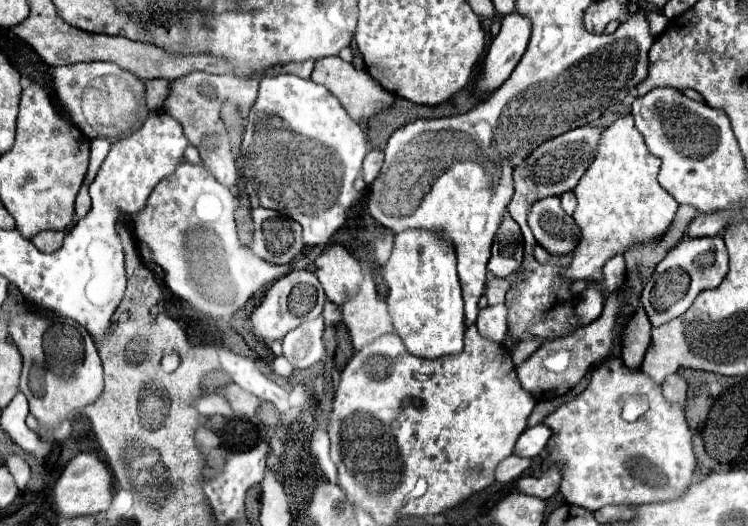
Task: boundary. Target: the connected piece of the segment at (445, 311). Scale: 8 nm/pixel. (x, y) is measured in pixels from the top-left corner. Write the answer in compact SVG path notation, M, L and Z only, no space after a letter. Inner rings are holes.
M406 230L396 236L382 276L390 288L386 304L392 324L410 354L434 360L462 352L466 324L452 242L444 242L444 238L436 238L426 230Z

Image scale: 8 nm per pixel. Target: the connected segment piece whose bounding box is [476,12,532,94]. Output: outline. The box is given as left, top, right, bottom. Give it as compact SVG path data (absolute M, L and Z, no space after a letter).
M512 12L502 18L500 34L492 40L490 50L484 58L484 66L476 82L476 94L492 92L508 80L512 70L520 62L522 54L526 52L530 34L532 22L528 20L528 16Z

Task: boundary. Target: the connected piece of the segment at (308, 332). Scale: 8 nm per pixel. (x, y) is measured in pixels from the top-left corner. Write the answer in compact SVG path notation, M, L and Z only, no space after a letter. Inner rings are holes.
M316 318L310 322L302 322L296 330L288 332L282 338L284 356L294 368L310 368L312 364L326 358L322 332L324 332L324 320Z

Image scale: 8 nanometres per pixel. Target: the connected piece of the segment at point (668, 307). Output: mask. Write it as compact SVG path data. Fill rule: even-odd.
M722 236L684 238L678 246L674 246L666 254L666 258L656 266L652 278L644 286L642 306L652 326L662 326L674 320L676 316L684 314L700 292L720 286L726 274L728 274L728 252Z

